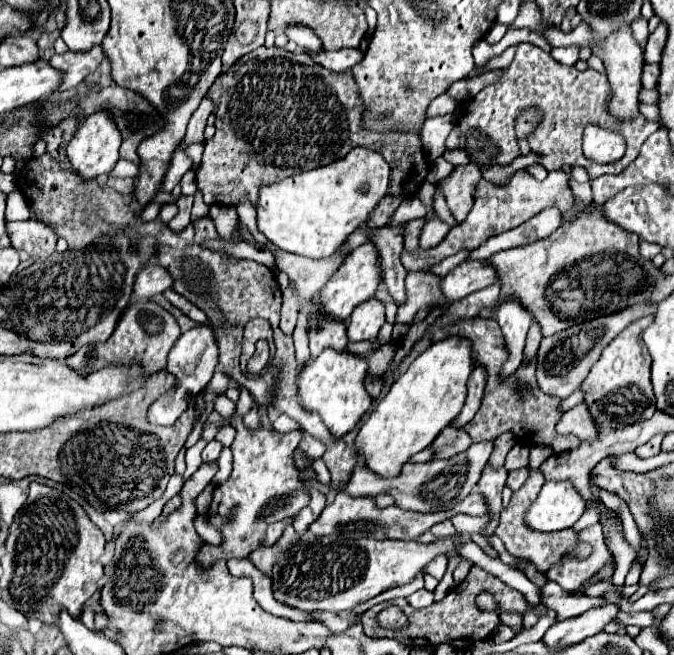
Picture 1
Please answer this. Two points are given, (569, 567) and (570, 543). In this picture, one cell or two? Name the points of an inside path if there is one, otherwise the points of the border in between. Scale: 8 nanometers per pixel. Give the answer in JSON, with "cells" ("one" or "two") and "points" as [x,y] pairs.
{"cells":"two","points":[[550,569],[552,566],[559,564],[566,556],[573,555],[577,559],[585,560],[585,557],[588,557],[590,553]]}

